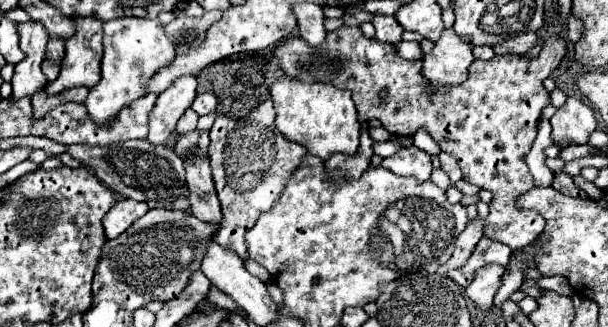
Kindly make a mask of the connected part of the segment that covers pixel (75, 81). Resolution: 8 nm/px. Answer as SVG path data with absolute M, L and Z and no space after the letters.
M72 17L76 33L66 39L66 57L56 81L46 85L46 93L56 95L70 87L94 87L100 81L102 61L102 21L96 17Z

